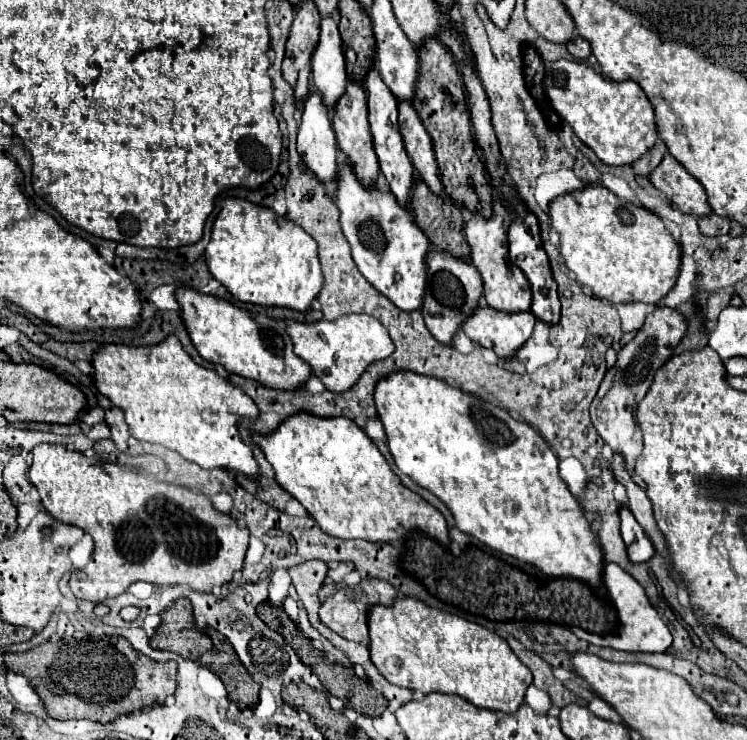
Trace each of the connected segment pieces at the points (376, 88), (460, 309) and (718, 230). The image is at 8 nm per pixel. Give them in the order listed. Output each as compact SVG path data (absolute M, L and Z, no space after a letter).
M369 69L369 77L365 77L365 87L367 87L367 107L369 107L369 123L371 123L371 133L373 133L373 145L375 153L379 157L379 165L383 175L387 177L391 193L397 197L399 205L407 207L409 193L413 189L413 165L407 157L403 137L399 133L399 123L397 123L397 97L389 93L389 87L381 81L377 69Z
M433 247L429 249L429 253L427 253L427 291L423 297L421 315L425 319L427 329L433 333L433 337L437 341L451 343L453 333L461 327L461 323L479 305L481 295L483 295L483 281L471 263L467 263L465 259L459 259L447 251L439 251Z
M711 213L707 217L701 217L697 223L699 223L701 233L707 235L707 237L719 237L719 235L723 237L723 235L729 233L729 219L727 217L719 217L715 213Z

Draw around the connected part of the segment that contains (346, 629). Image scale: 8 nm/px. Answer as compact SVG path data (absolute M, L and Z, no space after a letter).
M363 579L359 585L343 587L335 595L327 597L319 609L319 619L321 619L321 623L325 623L329 629L333 629L337 635L345 637L347 641L367 645L369 643L369 639L367 639L367 607L377 605L377 603L391 605L395 597L397 597L397 589L393 585L389 585L387 581Z

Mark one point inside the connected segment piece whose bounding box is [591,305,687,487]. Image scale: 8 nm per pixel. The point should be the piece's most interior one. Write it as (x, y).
(614, 410)

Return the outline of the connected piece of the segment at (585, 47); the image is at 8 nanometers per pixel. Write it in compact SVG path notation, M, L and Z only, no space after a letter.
M573 37L569 43L567 43L567 49L569 53L579 59L579 61L585 61L589 55L591 55L591 47L589 43L583 39L583 37Z

